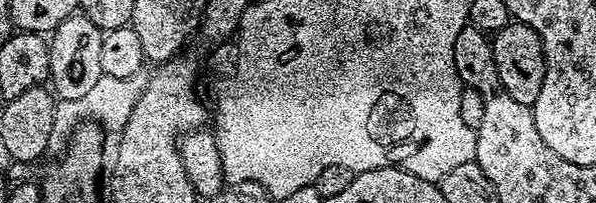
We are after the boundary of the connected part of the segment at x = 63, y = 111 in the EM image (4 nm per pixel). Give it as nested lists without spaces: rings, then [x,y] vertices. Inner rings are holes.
[[[146,72],[129,75],[129,79],[116,79],[114,75],[103,75],[101,79],[97,79],[95,86],[86,95],[80,95],[78,99],[56,100],[53,111],[53,131],[49,134],[47,153],[51,155],[62,153],[67,148],[67,140],[71,138],[72,133],[84,123],[98,125],[108,134],[122,134],[125,123],[129,123],[129,115],[137,99],[141,99],[145,91],[147,79]]]

